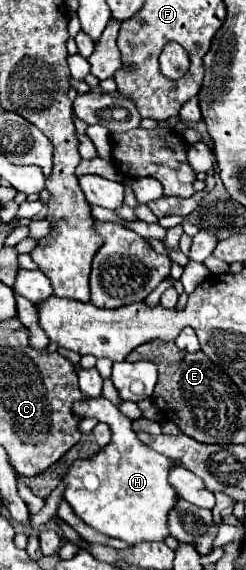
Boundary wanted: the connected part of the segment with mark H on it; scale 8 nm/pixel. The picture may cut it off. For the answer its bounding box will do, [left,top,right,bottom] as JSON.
[65,398,181,544]

